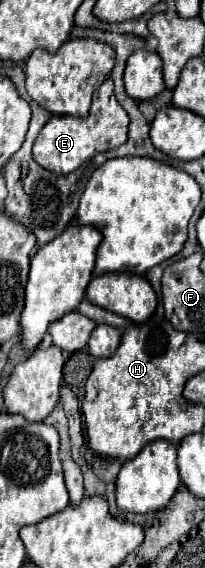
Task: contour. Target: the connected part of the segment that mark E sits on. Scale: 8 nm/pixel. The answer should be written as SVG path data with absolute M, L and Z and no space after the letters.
M107 78L97 94L93 96L91 110L85 118L73 118L73 116L51 116L51 120L43 126L39 132L35 146L33 146L33 160L55 174L69 174L77 170L81 164L89 162L95 154L113 150L121 146L127 140L129 130L129 116L117 102L113 94L113 80Z

